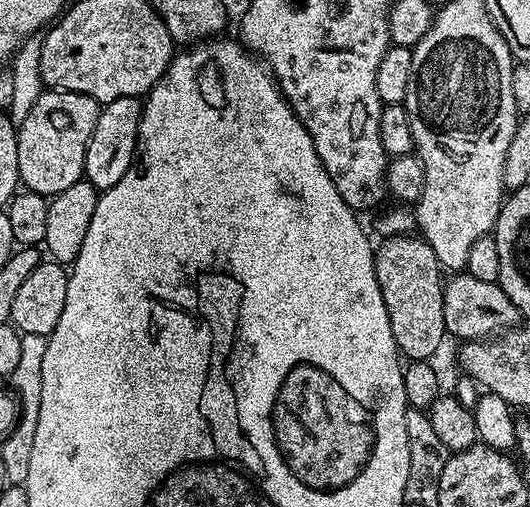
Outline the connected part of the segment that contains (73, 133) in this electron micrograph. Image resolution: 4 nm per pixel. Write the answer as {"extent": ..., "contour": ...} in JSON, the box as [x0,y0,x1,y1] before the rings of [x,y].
{"extent":[17,89,101,196],"contour":[[[50,89],[41,93],[27,120],[17,127],[19,176],[26,191],[52,196],[82,181],[87,144],[100,114],[101,106],[86,94]]]}

